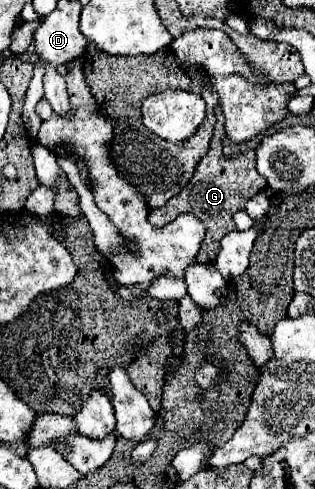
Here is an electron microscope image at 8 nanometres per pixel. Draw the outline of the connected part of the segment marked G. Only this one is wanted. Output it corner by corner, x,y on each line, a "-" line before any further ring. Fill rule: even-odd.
216,105
214,109
216,113
216,127
214,127
214,137
210,143
210,151
200,159
194,177
190,179
190,183
186,185
186,189
182,189
176,197
172,197
164,207
152,209
148,215
148,221
156,227
164,227
168,225
178,213
192,213
196,215
204,225
206,225
206,237
202,241
202,249
198,255
200,263
214,263
216,255
220,253
220,241
228,231
234,231
234,221
232,215
236,211
242,211
246,201
250,197
254,197
260,189
266,187
266,181
262,179
262,175
258,175
256,167
254,167
254,151
244,151
238,157
226,157
222,153
222,141
226,139
224,133
224,115
222,109

